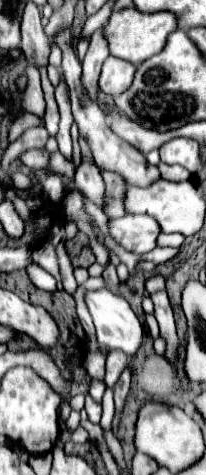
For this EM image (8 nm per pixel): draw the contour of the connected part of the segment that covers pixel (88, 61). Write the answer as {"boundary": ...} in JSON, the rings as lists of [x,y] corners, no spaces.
{"boundary":[[[96,30],[92,36],[90,36],[90,48],[88,48],[88,54],[84,56],[82,60],[82,84],[84,88],[88,88],[88,94],[92,100],[96,100],[96,92],[98,92],[98,76],[100,76],[100,68],[104,64],[104,60],[110,56],[110,48],[108,48],[108,42],[106,42],[106,36],[100,30]]]}

